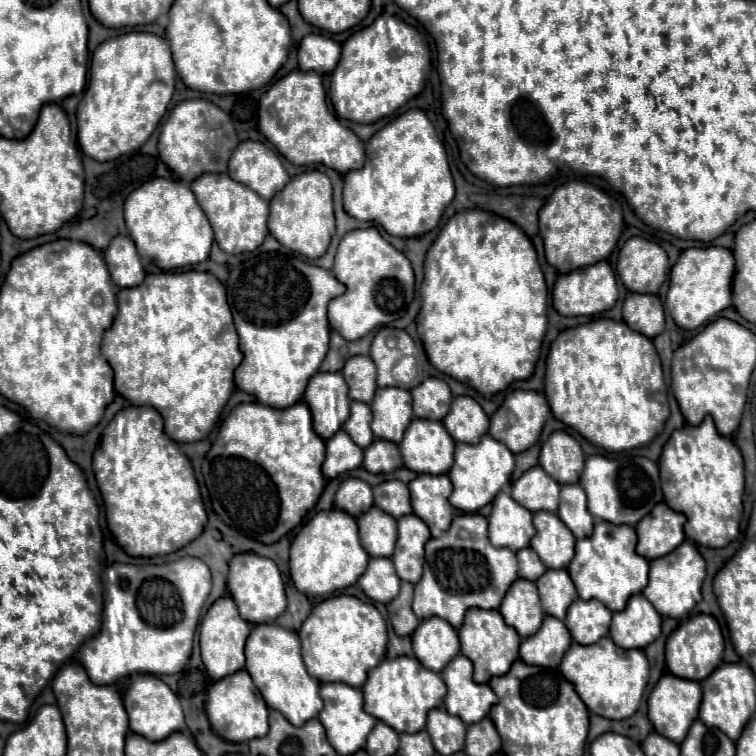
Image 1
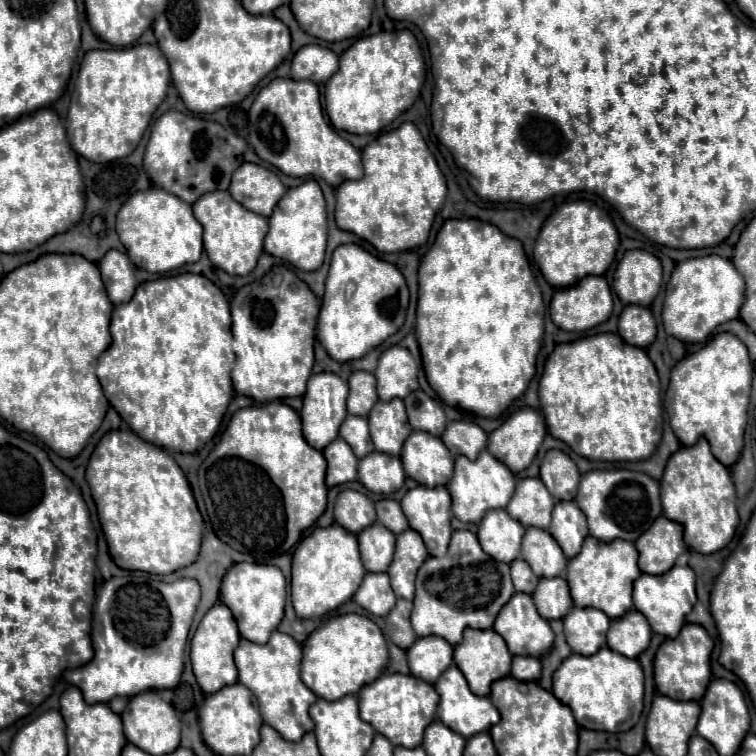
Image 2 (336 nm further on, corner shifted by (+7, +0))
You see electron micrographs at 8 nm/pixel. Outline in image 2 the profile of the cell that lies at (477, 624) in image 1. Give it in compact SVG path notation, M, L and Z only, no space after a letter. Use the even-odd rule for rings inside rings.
M465 629L463 641L455 645L455 665L459 665L461 673L467 677L467 683L471 685L473 693L479 693L481 697L491 693L491 683L497 679L503 679L509 675L511 667L511 653L507 653L507 645L499 633L493 629Z

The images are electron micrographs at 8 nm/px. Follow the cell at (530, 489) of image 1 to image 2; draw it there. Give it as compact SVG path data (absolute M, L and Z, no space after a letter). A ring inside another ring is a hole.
M521 479L507 505L507 513L523 527L547 529L551 523L555 499L547 493L547 487L539 479Z

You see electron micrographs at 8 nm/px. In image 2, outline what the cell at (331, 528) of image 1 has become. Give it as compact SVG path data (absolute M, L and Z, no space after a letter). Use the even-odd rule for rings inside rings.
M341 525L315 529L305 537L293 553L293 577L291 577L291 599L297 617L315 619L337 611L349 601L363 581L365 569L359 559L357 537L347 533Z

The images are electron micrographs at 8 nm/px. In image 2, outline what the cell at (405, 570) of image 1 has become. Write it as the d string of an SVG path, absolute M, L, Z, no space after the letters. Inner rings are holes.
M407 529L407 533L397 535L397 549L393 563L389 565L389 577L391 587L395 589L397 597L413 601L415 595L415 575L417 569L429 559L429 553L423 545L423 539L413 529Z

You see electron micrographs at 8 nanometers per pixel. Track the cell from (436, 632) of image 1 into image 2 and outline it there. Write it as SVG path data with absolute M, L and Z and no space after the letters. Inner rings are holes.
M419 637L415 645L407 649L407 661L413 677L435 683L439 675L453 663L453 645L443 637Z

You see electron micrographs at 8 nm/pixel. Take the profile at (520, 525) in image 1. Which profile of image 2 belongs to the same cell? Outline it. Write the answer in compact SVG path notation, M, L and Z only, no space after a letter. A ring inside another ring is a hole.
M491 509L491 513L487 513L487 517L483 517L479 523L477 537L489 557L495 561L511 563L515 557L519 557L523 533L523 525L507 517L505 509Z

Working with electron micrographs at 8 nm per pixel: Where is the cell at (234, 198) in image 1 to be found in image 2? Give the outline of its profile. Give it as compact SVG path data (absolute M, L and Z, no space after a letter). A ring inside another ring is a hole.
M229 191L207 193L193 205L195 219L203 225L203 247L211 263L229 275L247 275L255 269L259 255L263 253L263 237L267 235L267 219L263 215L243 209Z

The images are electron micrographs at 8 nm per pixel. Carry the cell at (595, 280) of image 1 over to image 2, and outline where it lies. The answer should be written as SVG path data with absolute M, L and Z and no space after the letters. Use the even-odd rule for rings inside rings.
M585 277L583 281L579 281L573 287L555 291L549 311L551 311L553 323L557 327L561 327L563 331L587 331L587 329L597 327L609 319L609 315L613 311L611 289L607 285L605 277Z

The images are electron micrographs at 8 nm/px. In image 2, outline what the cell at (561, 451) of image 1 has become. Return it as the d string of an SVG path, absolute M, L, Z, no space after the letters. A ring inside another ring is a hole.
M551 449L545 453L545 459L541 463L541 481L557 501L575 499L579 477L581 473L577 465L563 451Z

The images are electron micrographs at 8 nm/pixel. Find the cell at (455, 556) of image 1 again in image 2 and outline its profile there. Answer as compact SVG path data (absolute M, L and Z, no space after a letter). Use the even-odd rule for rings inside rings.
M453 531L447 557L429 557L417 573L415 607L411 613L413 631L417 637L437 635L457 645L465 627L491 629L497 613L513 593L509 565L487 557L471 531Z

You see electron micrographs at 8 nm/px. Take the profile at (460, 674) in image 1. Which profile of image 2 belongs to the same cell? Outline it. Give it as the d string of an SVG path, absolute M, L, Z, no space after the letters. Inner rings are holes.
M451 665L451 669L447 669L447 673L443 673L443 677L439 677L439 681L435 683L435 689L437 689L439 697L441 697L437 717L441 719L443 725L447 725L449 729L455 729L455 733L459 733L461 737L469 739L471 735L489 731L491 725L499 723L499 711L491 703L491 699L473 695L457 665Z

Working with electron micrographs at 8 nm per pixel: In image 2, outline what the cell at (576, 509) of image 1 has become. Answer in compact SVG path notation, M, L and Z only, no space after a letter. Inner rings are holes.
M557 501L553 509L553 521L547 529L559 543L563 553L571 559L579 553L587 537L587 521L575 501Z

